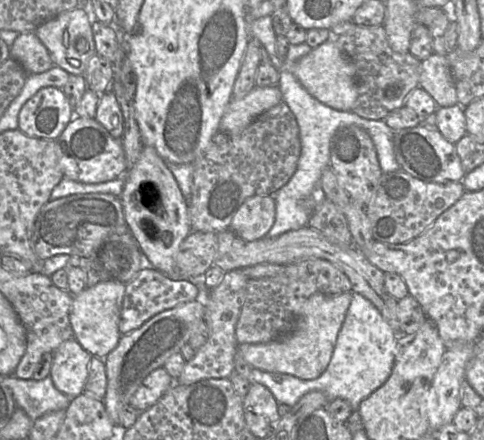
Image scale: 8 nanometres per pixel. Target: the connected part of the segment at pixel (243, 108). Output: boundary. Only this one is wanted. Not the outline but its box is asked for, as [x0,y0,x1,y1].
[219,86,283,133]

